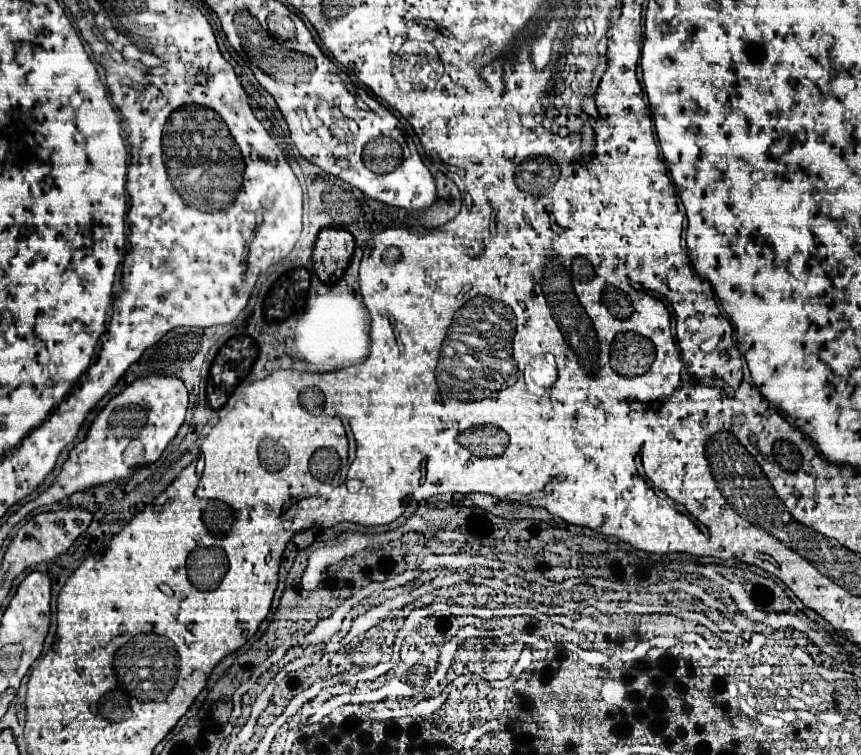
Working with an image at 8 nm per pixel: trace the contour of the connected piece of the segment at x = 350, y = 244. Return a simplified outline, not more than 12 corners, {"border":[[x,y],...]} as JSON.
{"border":[[321,229],[313,249],[317,277],[335,285],[355,241],[349,231]]}

